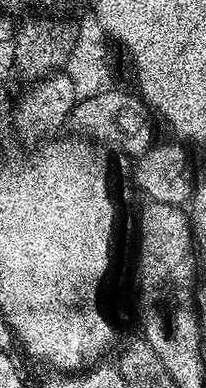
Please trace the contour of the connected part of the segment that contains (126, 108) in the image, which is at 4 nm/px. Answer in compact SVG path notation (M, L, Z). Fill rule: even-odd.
M110 87L95 97L79 102L69 116L70 128L83 134L80 136L92 139L100 146L109 145L113 150L122 151L130 157L142 155L154 146L153 123L154 116L140 96L131 91L119 91L117 87Z

